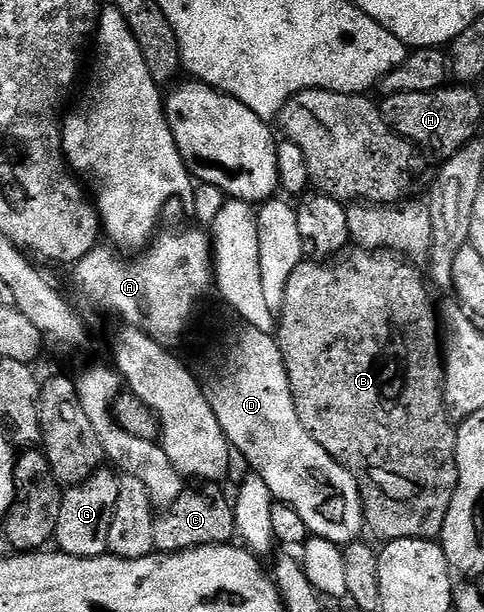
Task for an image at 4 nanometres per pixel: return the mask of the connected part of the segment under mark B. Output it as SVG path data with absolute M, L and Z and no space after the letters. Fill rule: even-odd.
M357 247L338 256L332 263L326 263L321 259L313 260L317 261L303 260L287 280L285 305L275 332L277 345L283 355L295 411L299 415L299 423L307 427L315 443L319 443L319 447L323 447L327 455L334 457L356 479L357 489L361 492L361 510L365 512L368 532L373 532L381 543L399 539L427 541L440 538L453 492L457 489L457 430L448 411L445 410L443 341L442 338L441 341L437 338L437 313L433 310L432 299L429 298L430 286L422 270L420 273L417 270L420 268L412 260L392 251L370 251Z

